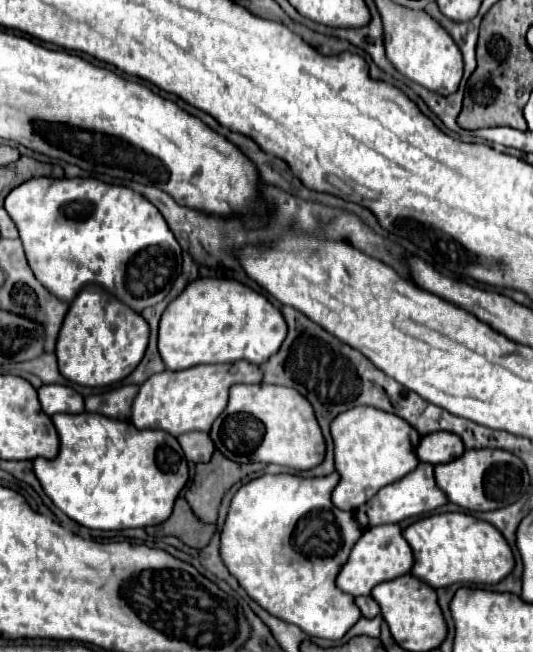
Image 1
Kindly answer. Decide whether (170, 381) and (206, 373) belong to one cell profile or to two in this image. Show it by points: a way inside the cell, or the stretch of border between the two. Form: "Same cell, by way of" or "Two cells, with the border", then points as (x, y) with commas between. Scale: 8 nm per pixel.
Same cell, by way of (195, 375)

